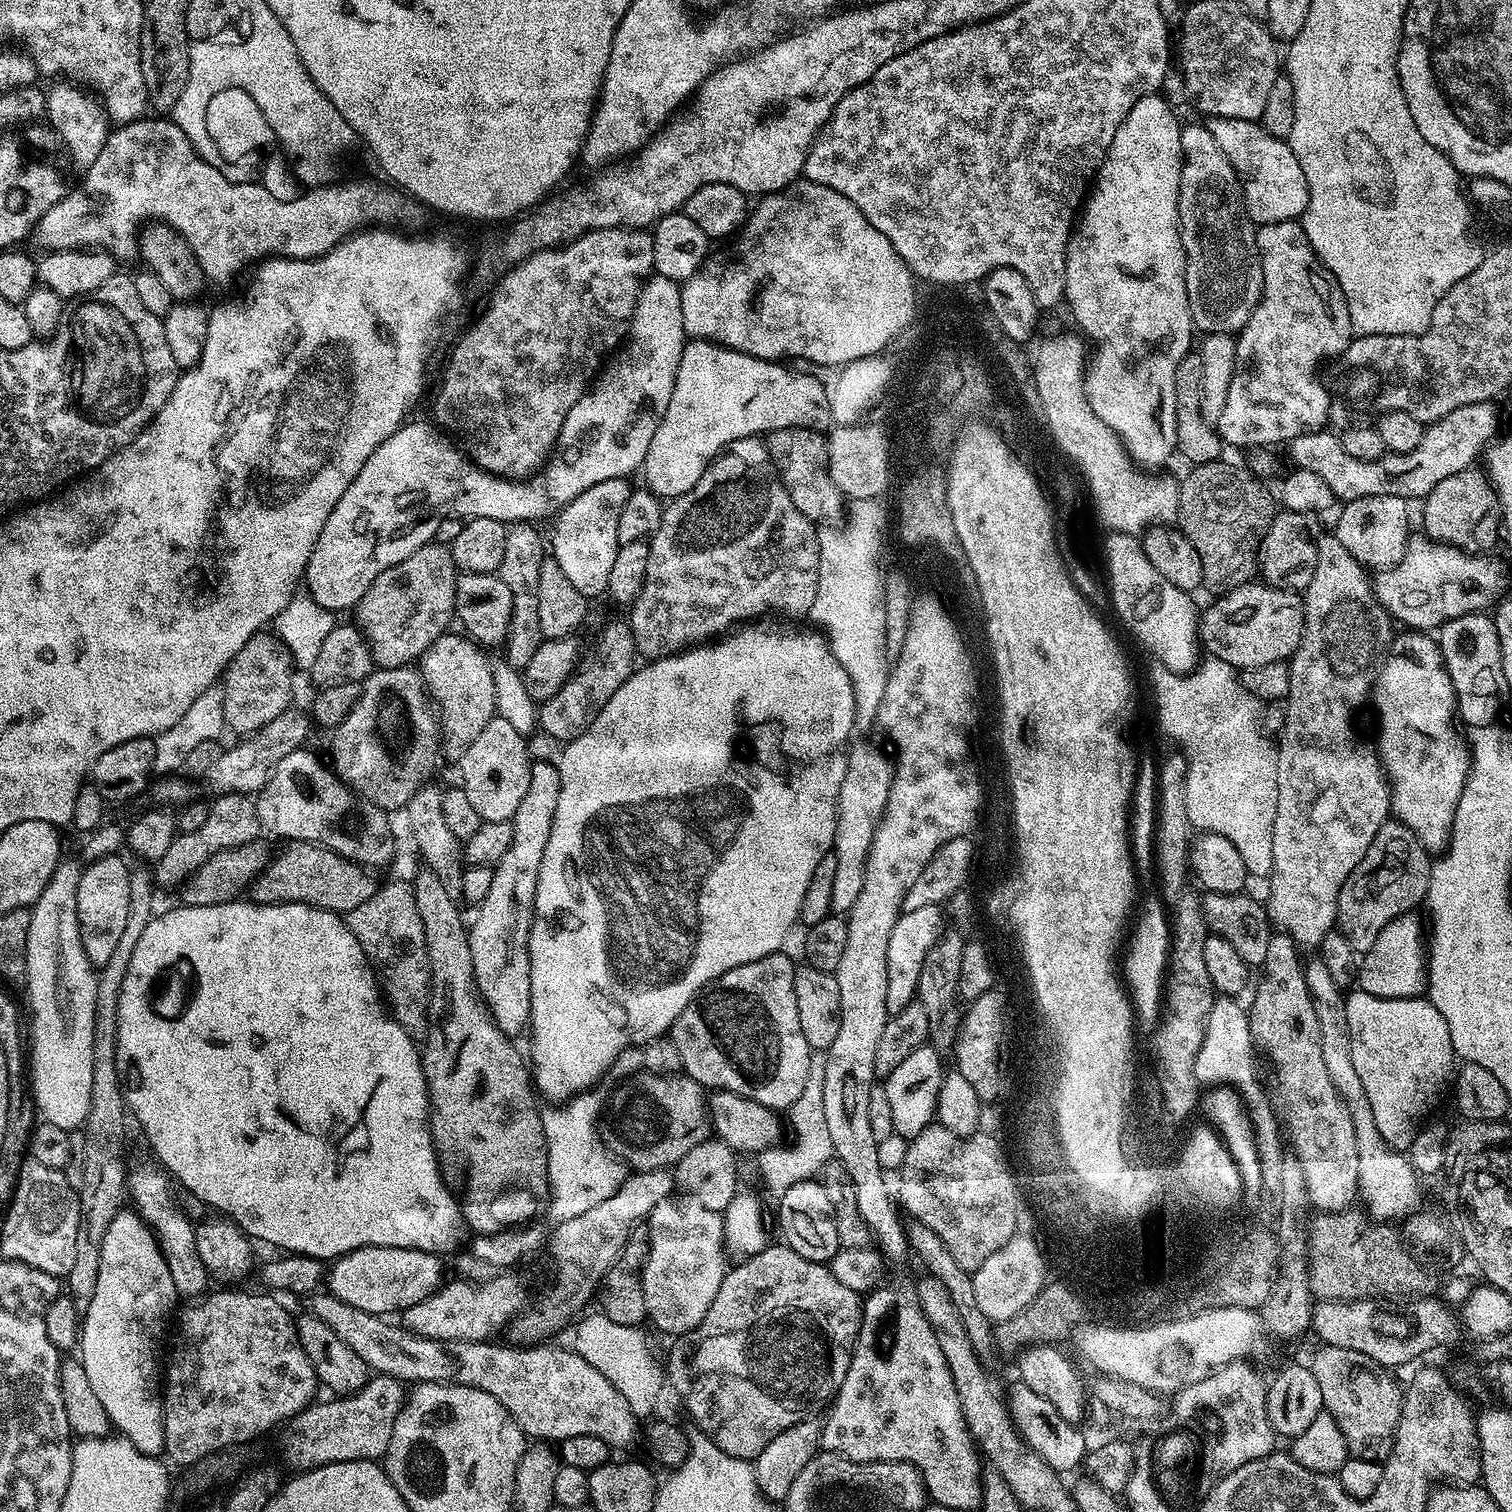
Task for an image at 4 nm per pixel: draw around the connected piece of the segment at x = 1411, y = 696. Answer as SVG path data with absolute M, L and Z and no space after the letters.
M1420 630L1405 631L1405 636L1397 635L1393 639L1390 649L1390 655L1385 659L1384 667L1380 670L1380 678L1374 689L1374 704L1376 700L1376 708L1380 711L1380 744L1378 740L1378 751L1380 760L1384 763L1385 771L1388 773L1390 783L1392 785L1392 812L1395 819L1407 825L1408 828L1414 830L1416 836L1422 841L1429 853L1440 854L1448 847L1448 841L1452 834L1452 823L1454 822L1454 814L1456 807L1460 801L1460 795L1464 789L1464 783L1468 777L1468 766L1470 763L1470 752L1462 743L1462 736L1456 733L1456 728L1452 725L1452 719L1457 719L1458 713L1456 711L1456 691L1450 682L1450 674L1444 665L1444 659L1440 653L1439 643L1435 639L1432 640L1431 635L1425 634Z

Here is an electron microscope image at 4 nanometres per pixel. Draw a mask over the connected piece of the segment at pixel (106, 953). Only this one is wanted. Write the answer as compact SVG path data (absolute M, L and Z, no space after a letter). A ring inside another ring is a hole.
M123 855L103 856L101 860L93 860L80 873L78 882L78 926L80 927L80 941L82 950L90 958L93 966L104 965L113 956L113 949L121 939L122 930L126 925L126 914L130 901L129 861L123 860Z

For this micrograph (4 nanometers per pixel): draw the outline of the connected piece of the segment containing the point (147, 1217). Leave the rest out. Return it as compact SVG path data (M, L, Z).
M157 1163L136 1164L129 1167L126 1180L126 1192L129 1199L134 1202L135 1211L145 1224L148 1225L163 1254L170 1270L171 1282L177 1295L184 1298L196 1298L203 1295L209 1287L210 1273L202 1262L198 1252L197 1236L193 1221L189 1221L185 1214L178 1208L174 1196L174 1182L167 1171Z

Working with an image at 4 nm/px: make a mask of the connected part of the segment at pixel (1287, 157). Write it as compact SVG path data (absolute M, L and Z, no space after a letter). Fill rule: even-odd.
M1238 118L1209 119L1206 124L1210 134L1214 134L1214 142L1222 149L1222 154L1230 158L1230 166L1240 175L1240 183L1244 185L1244 203L1248 206L1248 217L1253 224L1269 224L1270 222L1286 222L1300 220L1308 205L1308 187L1306 174L1302 174L1302 166L1298 166L1298 158L1294 158L1294 150L1287 139L1270 134L1264 125L1255 120L1239 120Z

